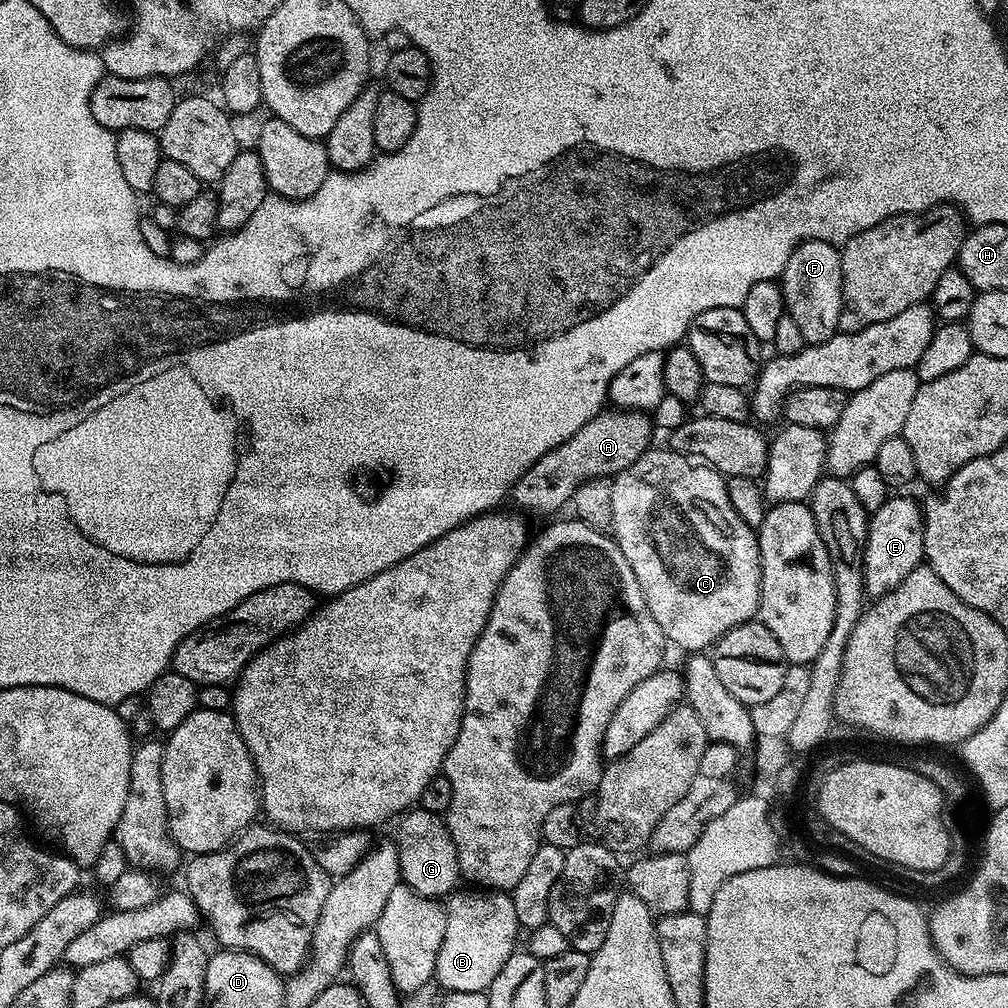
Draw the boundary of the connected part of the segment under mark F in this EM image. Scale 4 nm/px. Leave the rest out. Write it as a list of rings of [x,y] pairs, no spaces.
[[[803,240],[792,251],[778,283],[784,292],[786,315],[802,329],[805,345],[826,342],[836,335],[842,314],[841,249],[821,240]]]

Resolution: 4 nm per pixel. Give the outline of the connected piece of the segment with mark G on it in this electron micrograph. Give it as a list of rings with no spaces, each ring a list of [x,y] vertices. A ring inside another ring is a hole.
[[[416,806],[403,813],[400,822],[398,847],[403,883],[409,884],[418,894],[433,898],[444,898],[457,891],[459,884],[456,883],[461,883],[462,877],[458,866],[458,854],[448,833],[445,817]]]

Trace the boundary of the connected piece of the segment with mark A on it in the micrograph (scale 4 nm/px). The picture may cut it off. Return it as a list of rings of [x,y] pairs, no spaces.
[[[602,410],[590,418],[590,422],[586,422],[586,426],[574,434],[574,438],[566,438],[566,442],[562,442],[562,446],[554,446],[550,454],[542,454],[542,458],[538,458],[538,462],[534,462],[534,466],[530,466],[522,478],[518,478],[512,487],[510,500],[521,508],[521,513],[533,512],[536,516],[548,516],[558,511],[563,504],[565,507],[582,482],[599,476],[615,478],[648,451],[653,443],[653,421],[643,412],[608,411]]]

